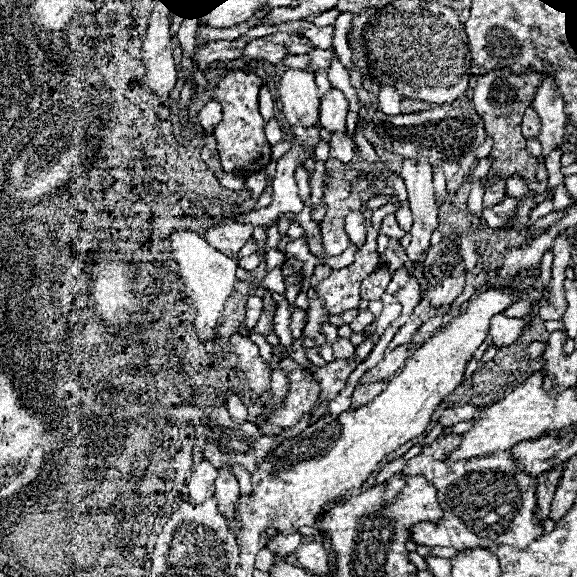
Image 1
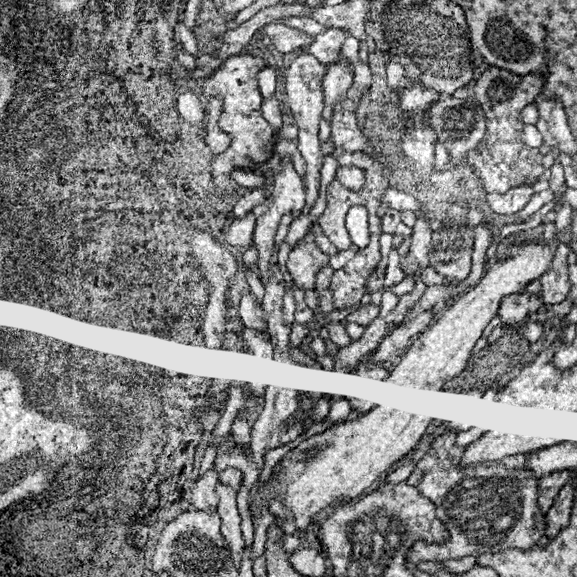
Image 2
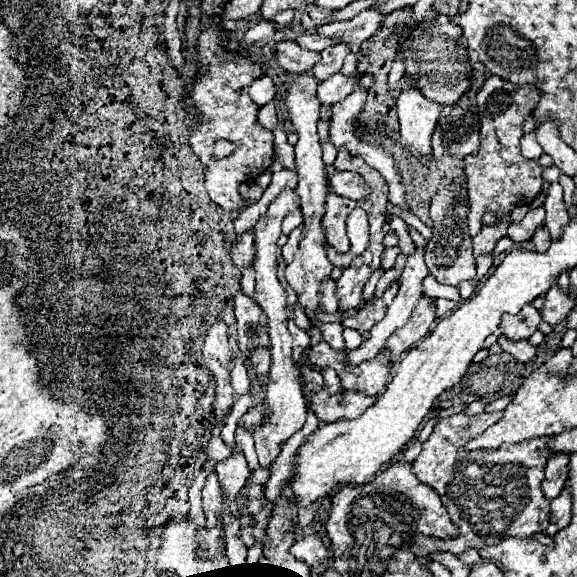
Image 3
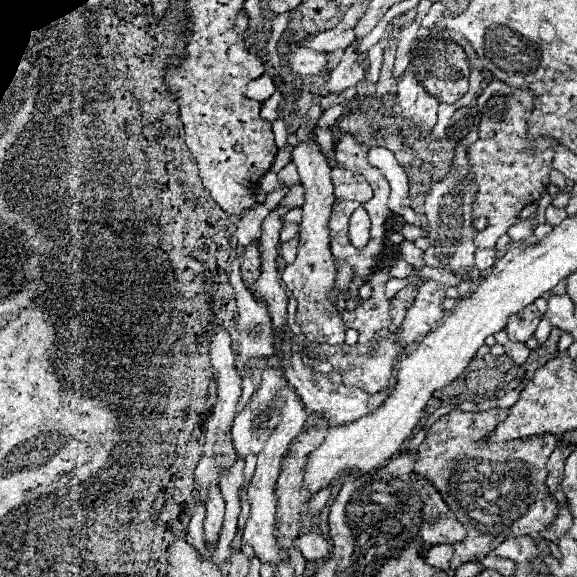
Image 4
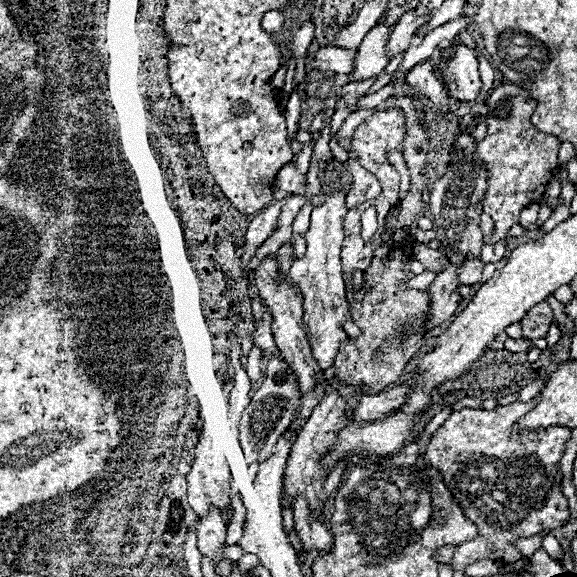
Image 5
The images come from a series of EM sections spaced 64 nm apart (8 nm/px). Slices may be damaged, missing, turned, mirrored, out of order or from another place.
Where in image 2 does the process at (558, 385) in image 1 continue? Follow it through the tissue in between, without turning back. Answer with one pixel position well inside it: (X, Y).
(565, 357)

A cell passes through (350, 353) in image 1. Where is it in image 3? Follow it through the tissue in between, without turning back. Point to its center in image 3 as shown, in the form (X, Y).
(333, 333)

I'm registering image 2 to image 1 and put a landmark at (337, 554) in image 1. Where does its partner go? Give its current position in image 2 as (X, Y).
(335, 564)

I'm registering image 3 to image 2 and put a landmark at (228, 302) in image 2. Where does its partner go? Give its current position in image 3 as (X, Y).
(225, 315)

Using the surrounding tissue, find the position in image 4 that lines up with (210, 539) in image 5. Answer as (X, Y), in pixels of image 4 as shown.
(216, 538)

